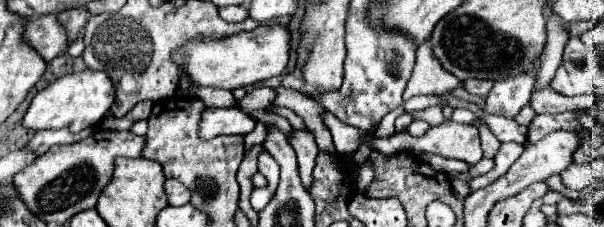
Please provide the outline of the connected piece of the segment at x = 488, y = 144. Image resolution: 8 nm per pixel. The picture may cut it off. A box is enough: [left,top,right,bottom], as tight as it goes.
[474,120,500,158]

